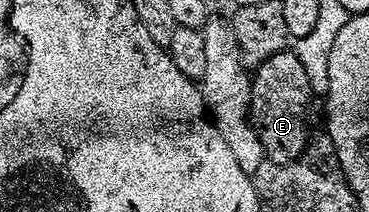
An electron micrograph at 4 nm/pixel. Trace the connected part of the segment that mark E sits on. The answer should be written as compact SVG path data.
M285 48L255 67L251 79L252 126L256 129L258 140L262 140L265 159L269 162L294 160L308 145L308 101L314 98L302 63L291 49Z

